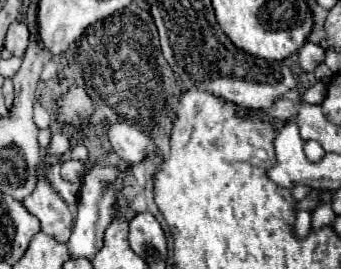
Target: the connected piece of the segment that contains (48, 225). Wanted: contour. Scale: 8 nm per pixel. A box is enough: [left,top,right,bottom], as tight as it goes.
[23,165,73,243]

